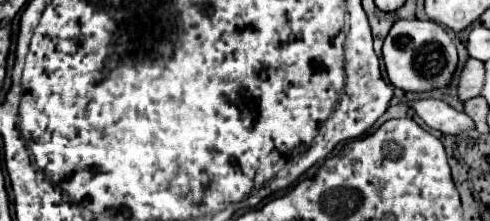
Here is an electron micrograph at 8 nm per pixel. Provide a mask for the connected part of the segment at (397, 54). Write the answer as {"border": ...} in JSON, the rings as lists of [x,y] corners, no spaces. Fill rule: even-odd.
{"border":[[[399,19],[383,43],[383,61],[389,79],[403,91],[431,91],[449,85],[457,67],[457,49],[449,33],[435,21]]]}

